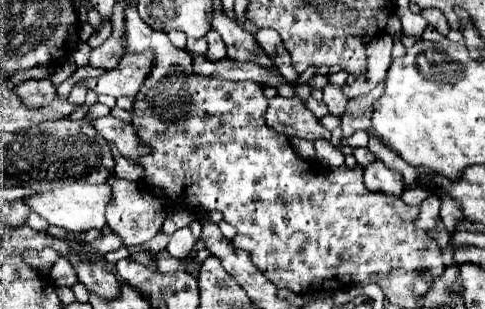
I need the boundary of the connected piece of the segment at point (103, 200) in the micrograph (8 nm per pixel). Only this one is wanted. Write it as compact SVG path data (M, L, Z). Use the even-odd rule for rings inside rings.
M73 182L71 186L57 186L55 190L41 192L37 196L27 198L27 204L33 212L43 216L49 224L73 230L73 232L83 232L91 228L103 228L105 226L105 208L111 200L111 186L109 184L85 184L85 182Z

